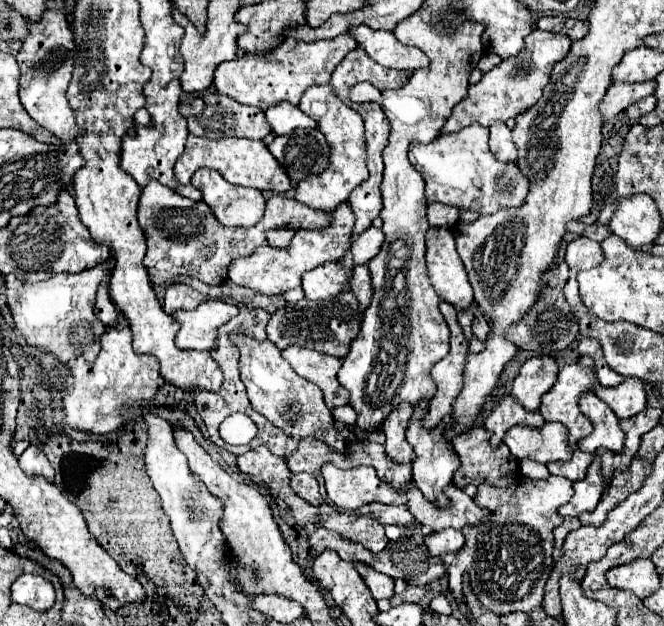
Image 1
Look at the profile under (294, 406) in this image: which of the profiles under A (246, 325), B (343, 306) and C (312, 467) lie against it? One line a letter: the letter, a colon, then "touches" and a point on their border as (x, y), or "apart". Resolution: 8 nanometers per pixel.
A: touches (252, 336)
B: touches (274, 344)
C: touches (321, 441)

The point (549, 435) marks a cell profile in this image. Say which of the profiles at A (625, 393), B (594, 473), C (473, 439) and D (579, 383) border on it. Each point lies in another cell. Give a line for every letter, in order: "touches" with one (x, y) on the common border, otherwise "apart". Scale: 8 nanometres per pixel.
A: apart
B: apart
C: touches (510, 451)
D: touches (565, 429)

